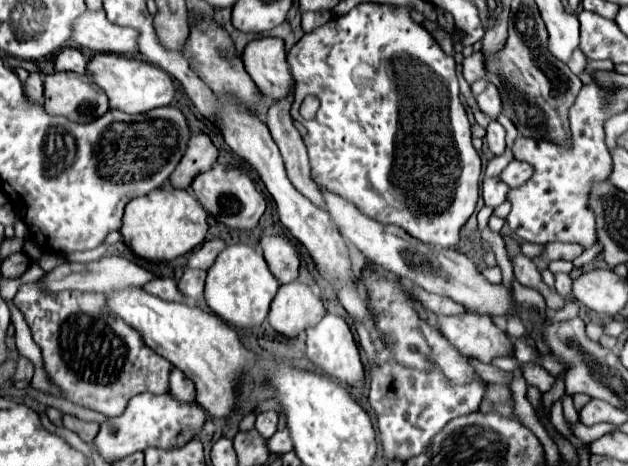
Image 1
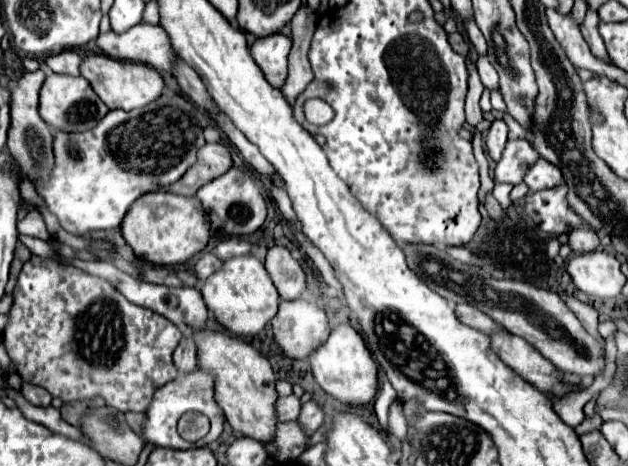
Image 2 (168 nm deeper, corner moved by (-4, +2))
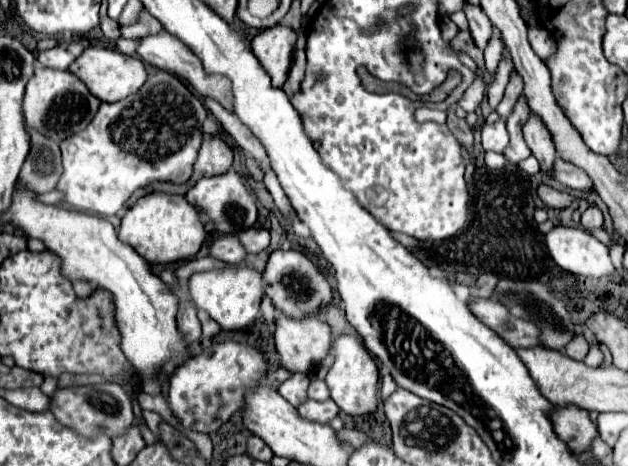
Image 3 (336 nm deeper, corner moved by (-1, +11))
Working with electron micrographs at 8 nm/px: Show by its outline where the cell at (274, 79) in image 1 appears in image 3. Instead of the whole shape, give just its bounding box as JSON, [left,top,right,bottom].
[251,24,297,88]

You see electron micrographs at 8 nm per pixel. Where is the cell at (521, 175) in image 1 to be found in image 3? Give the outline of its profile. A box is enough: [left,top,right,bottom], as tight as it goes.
[553,158,593,192]

